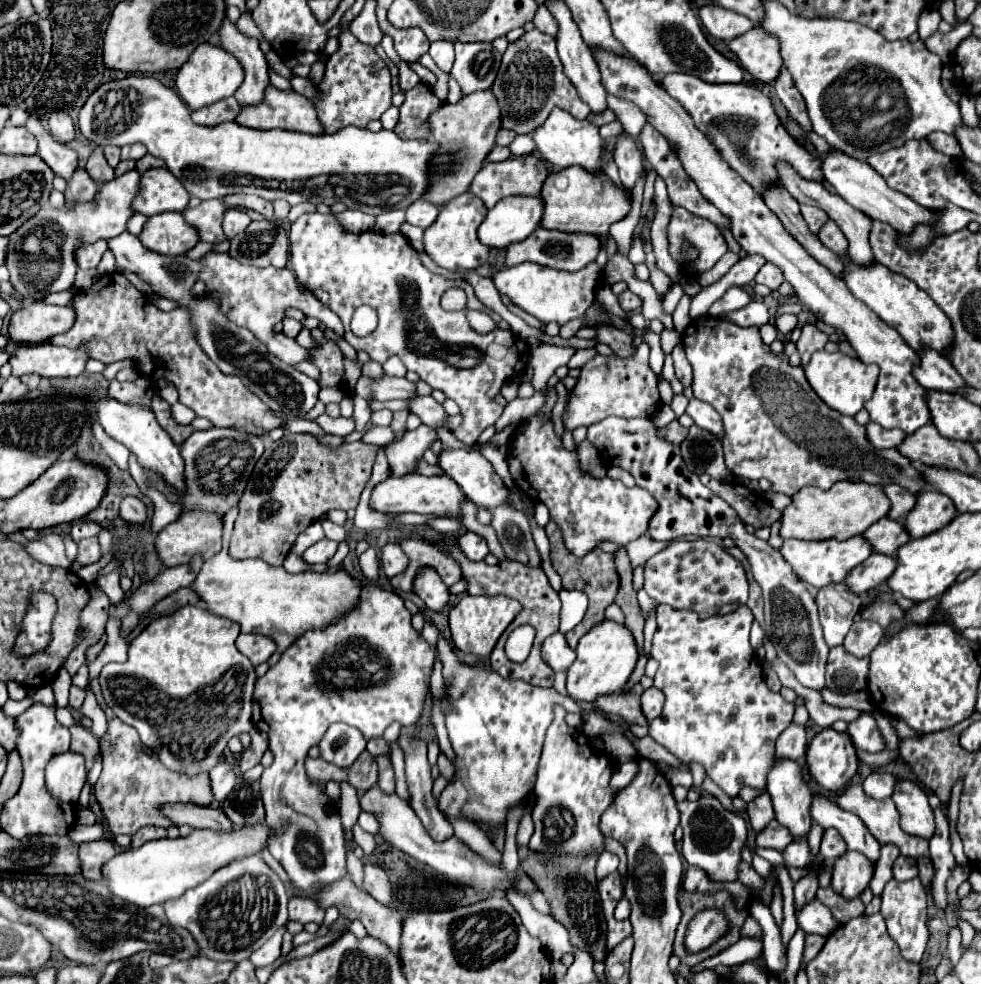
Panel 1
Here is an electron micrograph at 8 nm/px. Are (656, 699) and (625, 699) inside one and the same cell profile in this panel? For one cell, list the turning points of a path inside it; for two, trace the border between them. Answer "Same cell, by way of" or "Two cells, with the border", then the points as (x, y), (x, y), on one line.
Two cells, with the border (643, 689), (640, 700), (641, 713), (644, 713), (645, 721), (648, 721), (649, 723)

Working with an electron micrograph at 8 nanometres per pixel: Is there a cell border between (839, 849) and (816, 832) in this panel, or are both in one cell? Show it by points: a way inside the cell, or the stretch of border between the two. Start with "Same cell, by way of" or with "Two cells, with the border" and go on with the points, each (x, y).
Two cells, with the border (819, 853), (819, 847), (821, 846), (821, 839), (825, 829)

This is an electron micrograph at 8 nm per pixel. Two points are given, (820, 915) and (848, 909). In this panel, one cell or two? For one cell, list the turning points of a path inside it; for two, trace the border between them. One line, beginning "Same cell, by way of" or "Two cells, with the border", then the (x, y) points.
Two cells, with the border (816, 898), (820, 900), (820, 902), (823, 902), (826, 906), (828, 906), (828, 908), (831, 910), (832, 916), (841, 925)

